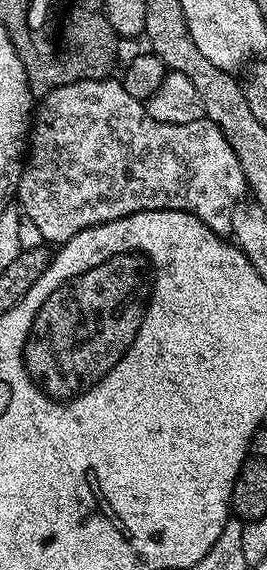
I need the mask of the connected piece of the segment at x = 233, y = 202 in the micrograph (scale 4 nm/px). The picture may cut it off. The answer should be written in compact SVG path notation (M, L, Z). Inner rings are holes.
M104 79L57 87L38 102L29 130L29 152L17 182L17 204L23 215L33 219L47 243L62 243L83 229L154 209L192 213L213 232L227 235L232 232L231 214L248 189L229 139L213 122L161 123L149 116L144 102L125 91L122 80Z

